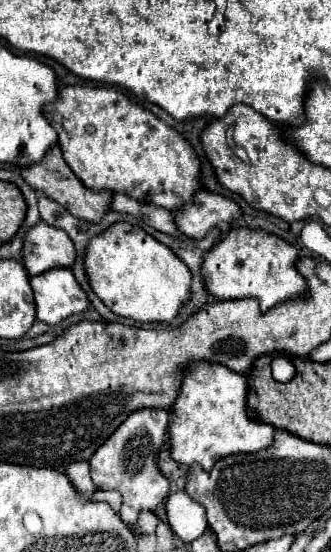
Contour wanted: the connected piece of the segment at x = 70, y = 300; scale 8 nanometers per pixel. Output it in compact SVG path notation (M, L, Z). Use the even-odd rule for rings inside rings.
M68 267L48 269L46 273L30 277L36 303L36 319L48 325L56 325L72 313L88 309L90 301L82 293L78 281Z

